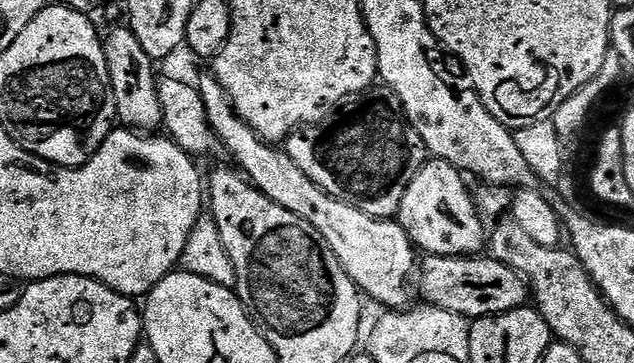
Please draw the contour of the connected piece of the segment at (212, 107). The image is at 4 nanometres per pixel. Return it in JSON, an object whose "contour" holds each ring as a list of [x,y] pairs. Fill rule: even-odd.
{"contour":[[[207,73],[197,79],[201,93],[201,101],[205,101],[205,115],[209,117],[209,125],[215,136],[219,138],[222,148],[235,158],[234,164],[242,172],[248,183],[253,184],[262,195],[269,197],[281,209],[289,209],[289,213],[297,213],[317,233],[329,241],[329,249],[341,261],[345,273],[359,288],[368,300],[376,299],[383,309],[407,309],[412,306],[413,280],[417,275],[417,248],[405,229],[398,221],[374,219],[361,209],[349,205],[340,199],[334,199],[325,193],[316,183],[309,181],[301,169],[289,157],[286,150],[266,143],[235,112],[230,97],[225,89],[215,80],[214,74]],[[371,298],[371,299],[370,299]]]}

